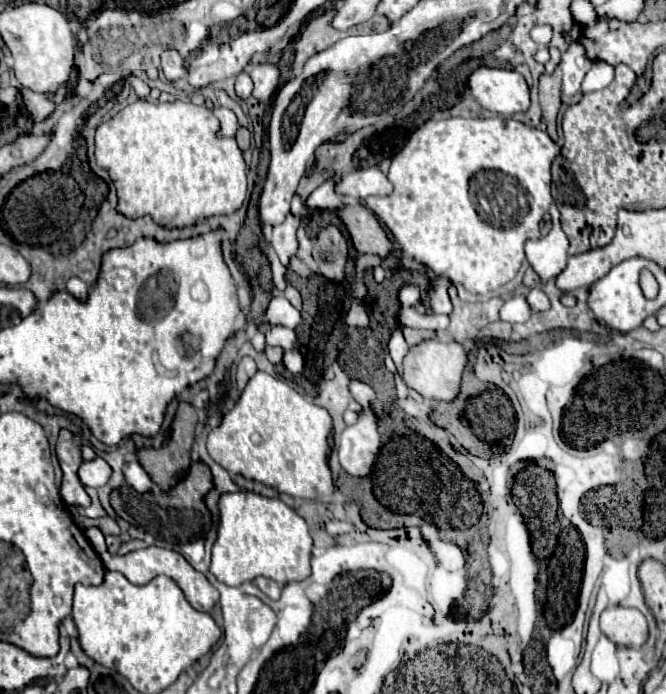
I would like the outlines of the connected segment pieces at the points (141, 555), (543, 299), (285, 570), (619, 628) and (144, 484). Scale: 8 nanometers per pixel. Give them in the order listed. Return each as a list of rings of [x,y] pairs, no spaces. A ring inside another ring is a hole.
[[[150,546],[150,548],[144,548],[144,550],[134,550],[134,552],[130,552],[130,554],[126,554],[126,556],[114,556],[114,554],[108,552],[108,556],[102,558],[102,560],[104,560],[104,564],[106,564],[108,570],[116,570],[116,572],[124,574],[124,576],[126,576],[132,584],[136,584],[136,586],[148,584],[154,576],[160,576],[160,574],[170,576],[170,578],[180,586],[180,590],[184,592],[184,596],[186,596],[186,600],[190,602],[190,606],[192,606],[194,610],[198,610],[198,612],[210,612],[212,606],[218,602],[218,590],[208,582],[208,578],[206,578],[202,572],[194,570],[194,568],[192,568],[178,552],[174,552],[174,550]]]
[[[532,288],[528,294],[526,294],[526,302],[530,304],[530,310],[532,312],[542,312],[542,310],[548,310],[550,308],[550,300],[548,296],[538,290],[538,288]]]
[[[254,492],[224,494],[220,498],[220,528],[212,548],[210,572],[228,586],[252,582],[258,576],[270,578],[280,586],[302,582],[310,576],[312,536],[308,524],[284,502],[264,498]]]
[[[606,608],[600,616],[600,630],[616,644],[626,648],[638,648],[648,638],[648,624],[636,608]]]
[[[138,462],[126,464],[126,468],[124,468],[124,478],[126,478],[126,484],[130,484],[136,492],[148,492],[148,490],[152,488],[150,476],[146,474],[146,470],[144,470]]]

